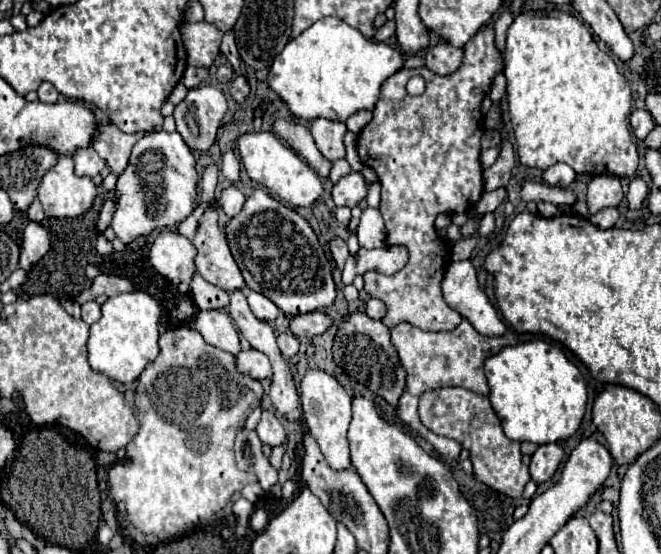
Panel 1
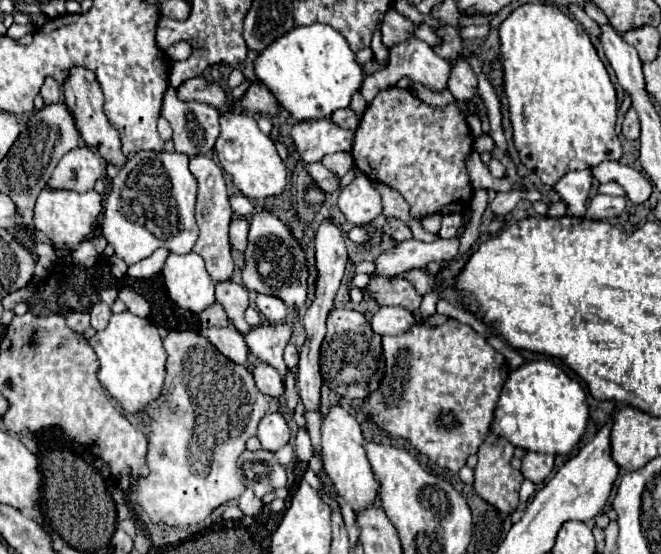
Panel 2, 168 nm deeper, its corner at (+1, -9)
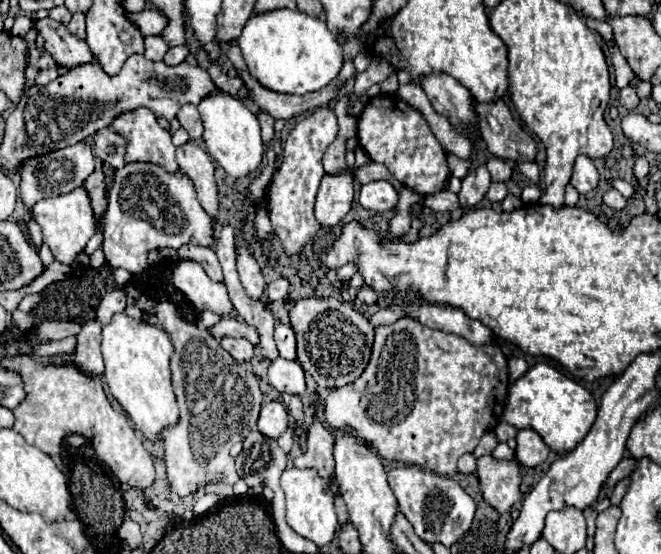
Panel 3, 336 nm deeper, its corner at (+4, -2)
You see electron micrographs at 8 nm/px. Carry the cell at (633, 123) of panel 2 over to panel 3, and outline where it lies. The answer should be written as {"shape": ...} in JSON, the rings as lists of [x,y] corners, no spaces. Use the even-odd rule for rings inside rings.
{"shape":[[[624,87],[624,89],[620,91],[620,105],[622,105],[626,111],[634,111],[638,103],[640,103],[640,99],[638,99],[638,95],[636,95],[636,91],[634,91],[632,87]]]}

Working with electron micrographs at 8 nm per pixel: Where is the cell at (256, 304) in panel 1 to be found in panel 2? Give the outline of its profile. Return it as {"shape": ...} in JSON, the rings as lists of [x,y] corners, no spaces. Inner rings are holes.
{"shape":[[[257,294],[255,306],[269,322],[281,322],[287,312],[283,300],[279,300],[277,296],[267,296],[267,294]]]}

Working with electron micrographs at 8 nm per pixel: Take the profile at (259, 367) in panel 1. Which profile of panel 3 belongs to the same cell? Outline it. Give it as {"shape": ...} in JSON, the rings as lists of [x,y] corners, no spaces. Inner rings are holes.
{"shape":[[[278,357],[276,361],[268,365],[266,379],[268,379],[268,385],[276,389],[278,393],[302,395],[306,391],[302,365],[298,361],[288,361],[288,359]]]}

